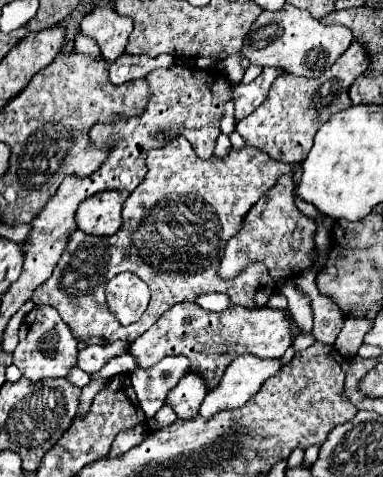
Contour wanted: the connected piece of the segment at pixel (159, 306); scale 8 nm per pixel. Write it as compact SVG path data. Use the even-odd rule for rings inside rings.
M184 137L170 139L164 147L148 151L146 157L148 173L144 181L130 193L130 197L124 201L122 209L122 227L114 237L92 237L84 231L74 231L70 235L68 245L48 281L44 281L40 287L34 289L32 301L36 305L52 305L58 309L60 317L68 327L72 327L72 333L76 339L84 343L112 343L112 341L136 341L148 327L152 327L158 317L168 311L176 303L184 301L196 301L204 293L228 293L232 299L232 305L242 307L264 307L268 297L274 293L274 281L268 275L266 267L262 263L252 263L236 275L236 279L220 279L218 267L220 259L224 255L224 247L230 237L238 233L242 227L244 215L250 211L250 207L276 183L276 179L284 173L292 173L292 167L282 161L274 161L264 151L256 147L230 147L226 157L212 155L210 159L200 159L192 145ZM130 271L136 273L152 291L152 299L148 303L148 309L140 317L140 321L122 327L116 323L116 318L110 313L105 297L106 283L122 273Z

